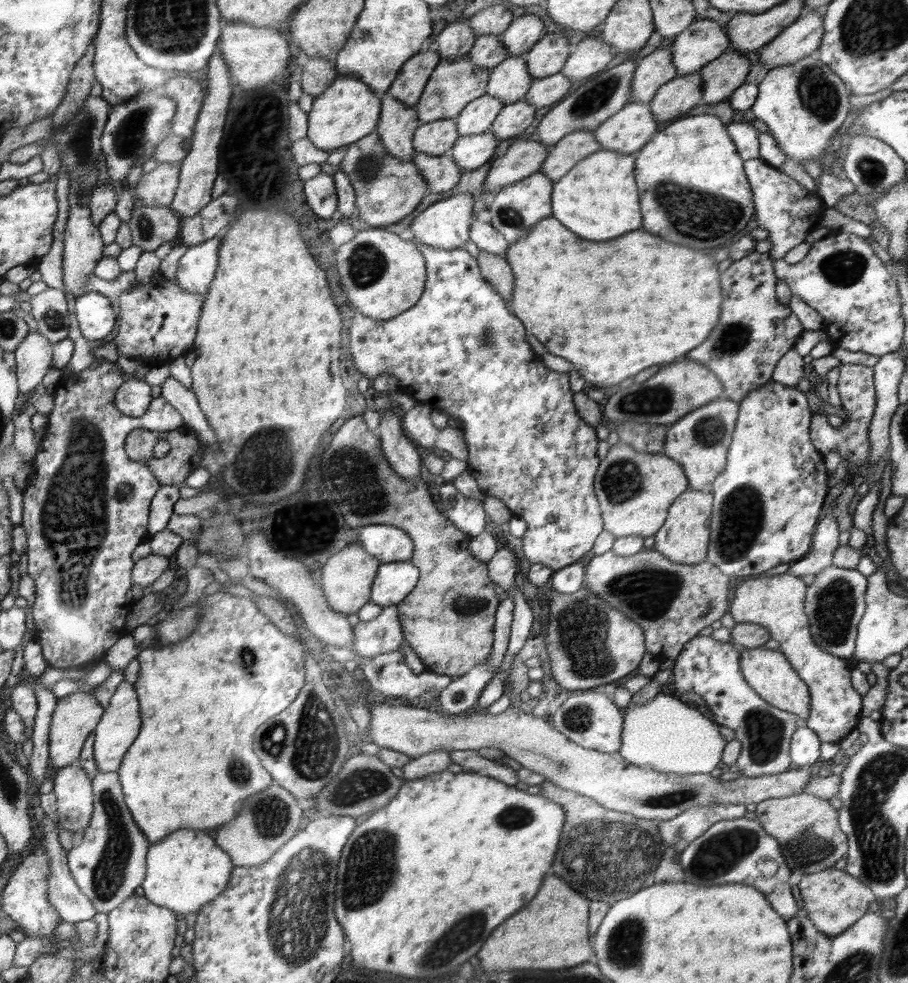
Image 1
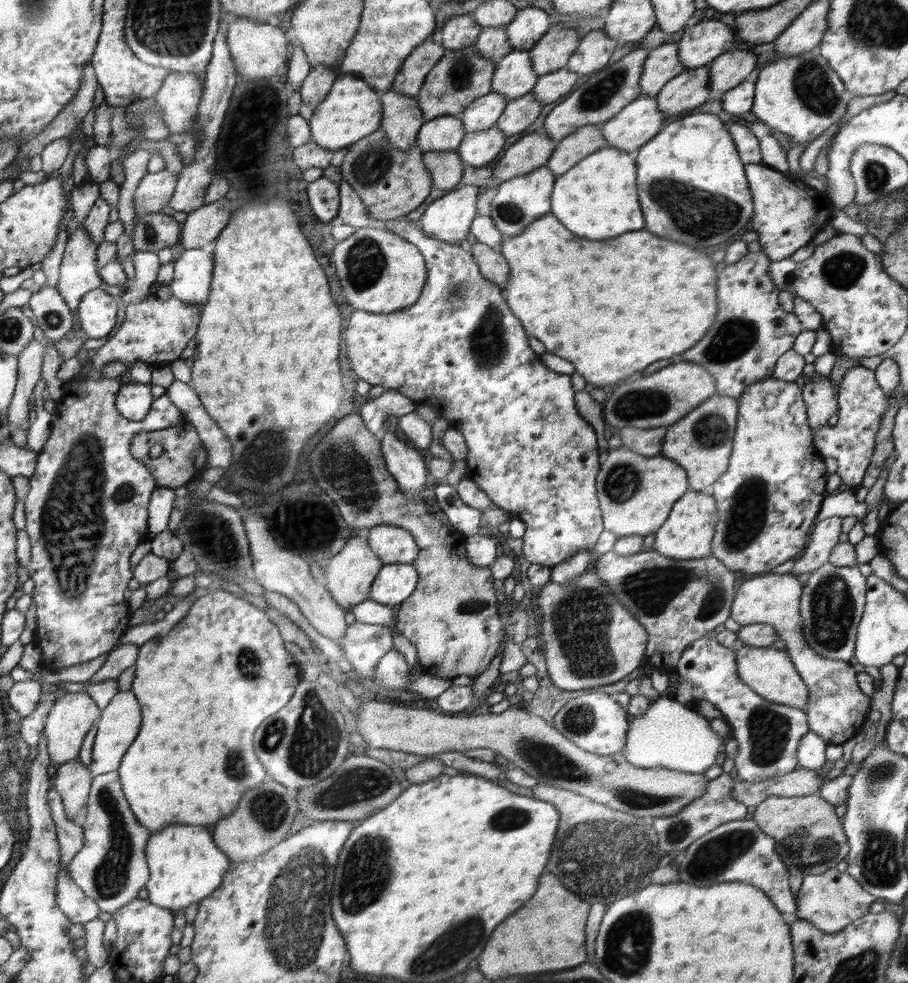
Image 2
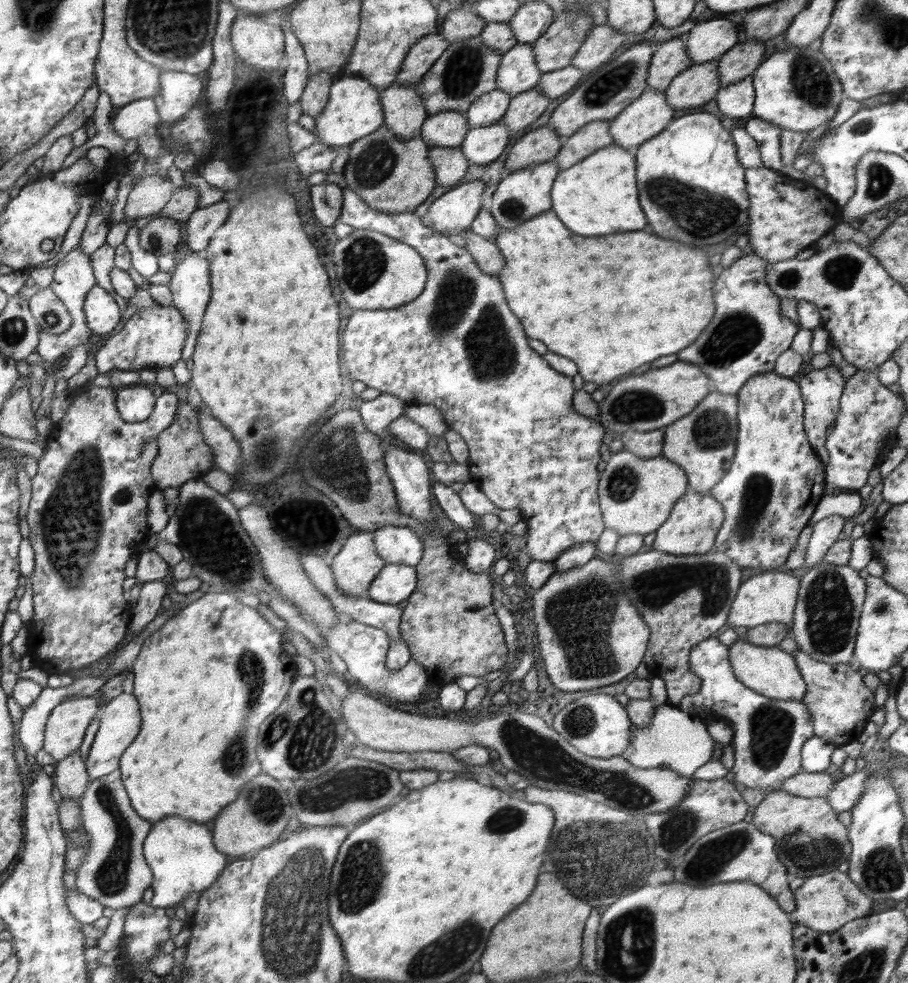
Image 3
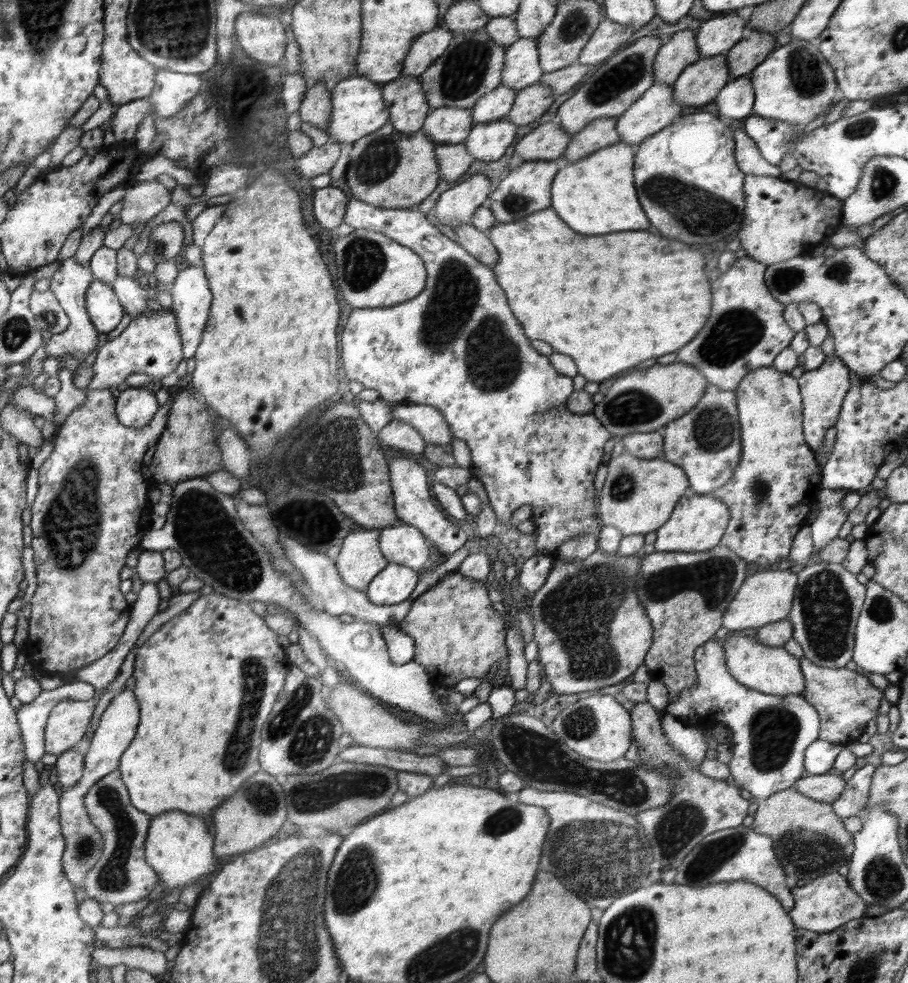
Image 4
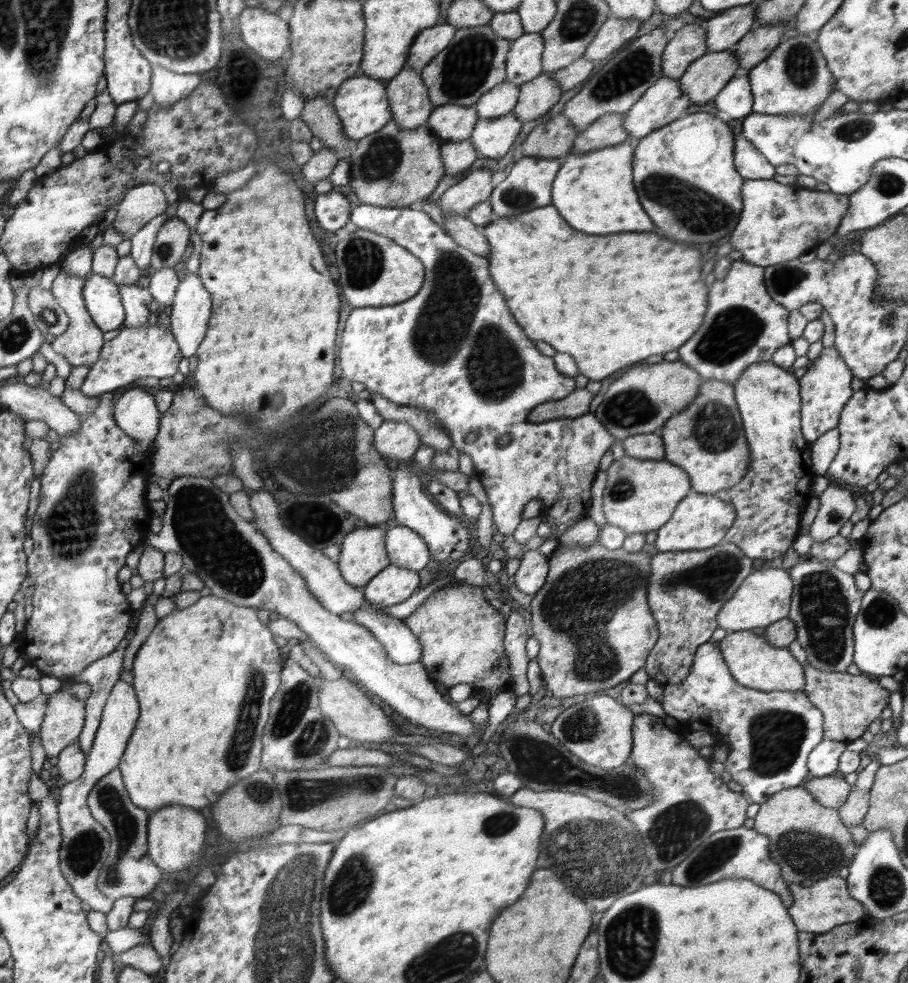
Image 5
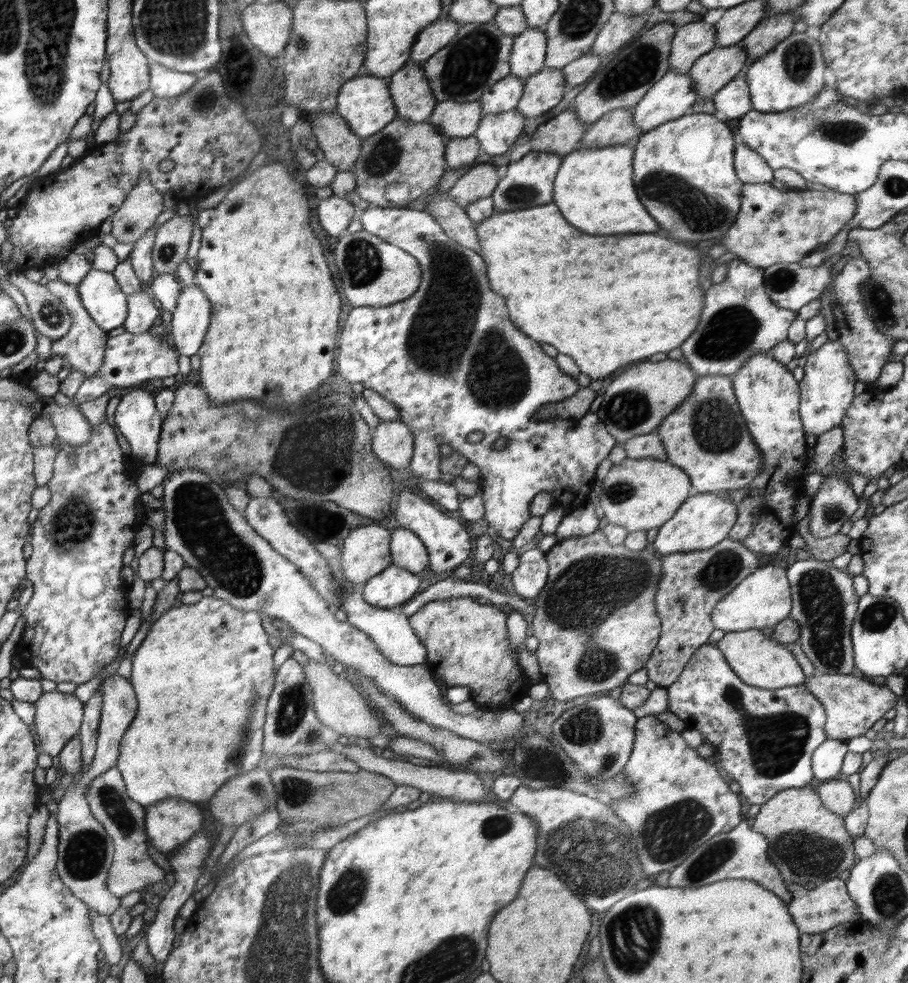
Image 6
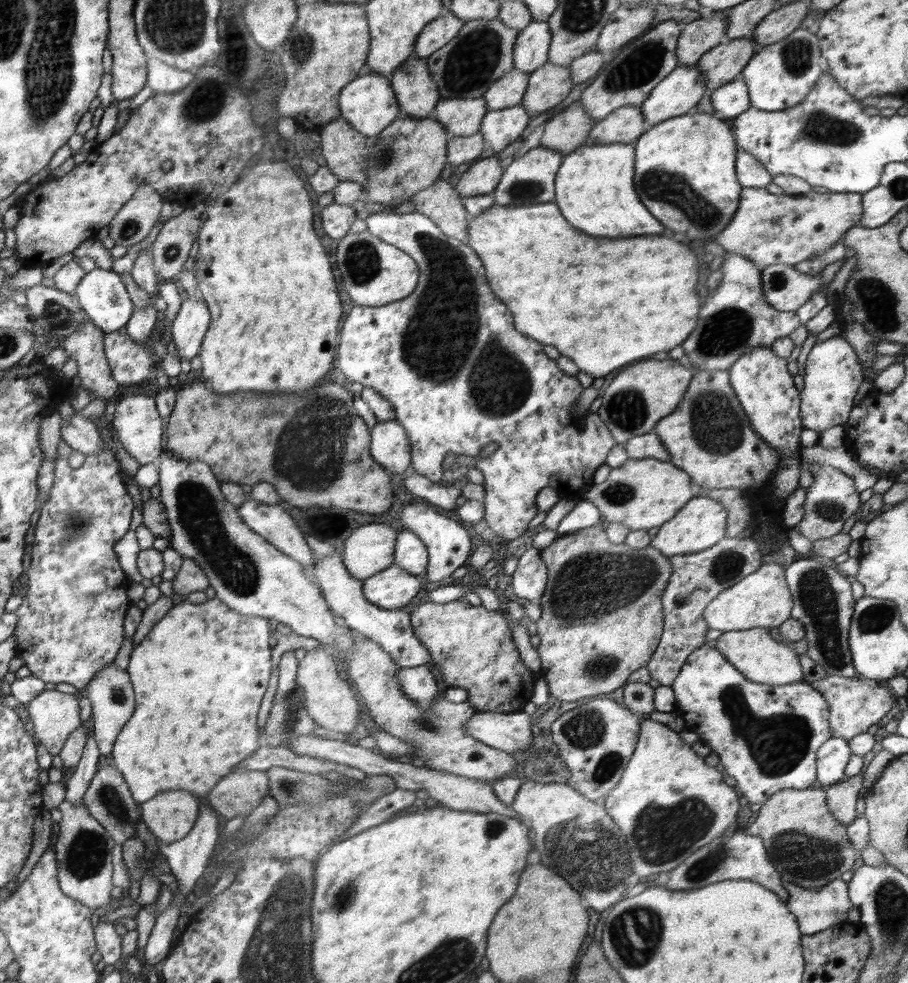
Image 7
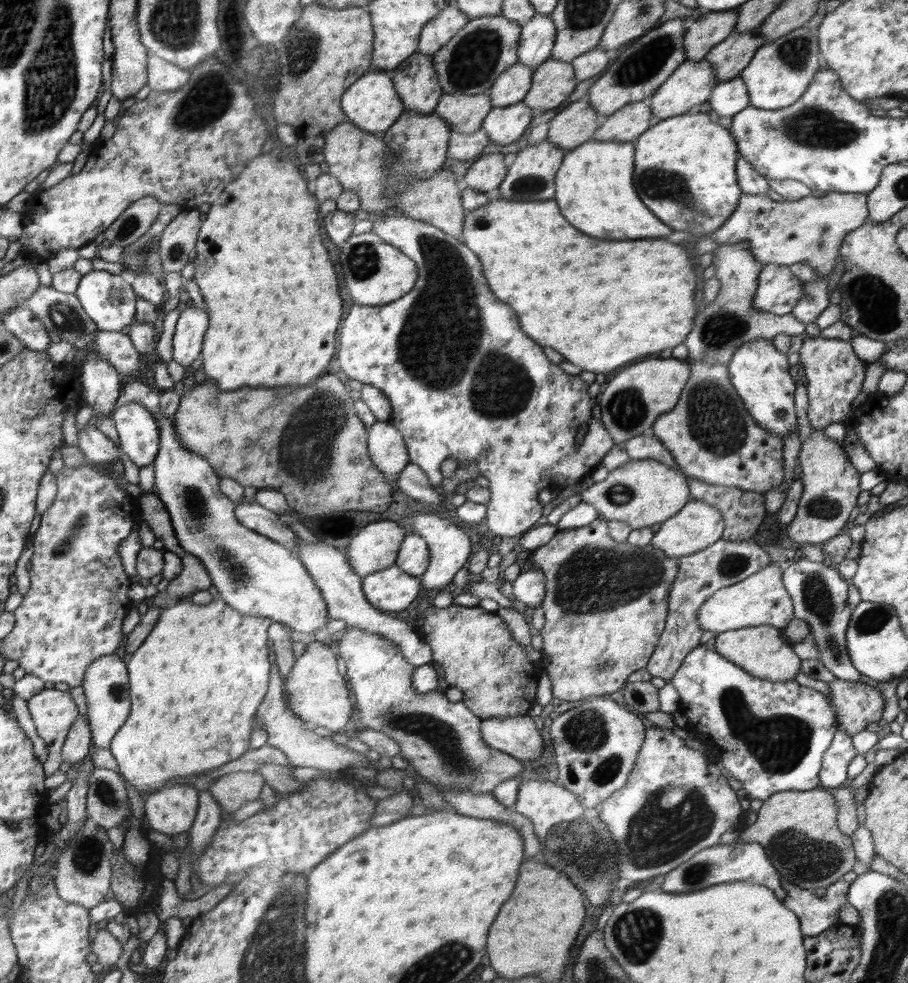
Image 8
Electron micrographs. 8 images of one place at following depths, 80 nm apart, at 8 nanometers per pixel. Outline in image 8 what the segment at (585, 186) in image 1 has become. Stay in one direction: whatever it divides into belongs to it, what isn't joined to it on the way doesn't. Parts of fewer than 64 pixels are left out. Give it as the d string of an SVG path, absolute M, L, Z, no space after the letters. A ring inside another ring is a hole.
M590 139L565 153L555 178L556 202L562 216L584 234L602 240L666 238L672 228L658 220L644 204L632 184L635 161L633 142Z

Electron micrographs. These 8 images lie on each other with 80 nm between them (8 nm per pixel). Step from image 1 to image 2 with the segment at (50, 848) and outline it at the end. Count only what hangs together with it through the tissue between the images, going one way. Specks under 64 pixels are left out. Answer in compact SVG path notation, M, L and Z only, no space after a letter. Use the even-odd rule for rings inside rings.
M64 869L59 870L57 900L72 923L84 925L101 914L100 907L87 897Z

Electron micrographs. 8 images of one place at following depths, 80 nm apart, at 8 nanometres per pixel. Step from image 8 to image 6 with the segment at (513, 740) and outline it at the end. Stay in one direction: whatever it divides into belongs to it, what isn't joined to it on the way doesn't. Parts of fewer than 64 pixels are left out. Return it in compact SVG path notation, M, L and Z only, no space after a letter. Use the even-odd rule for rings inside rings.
M174 469L166 473L162 486L164 491L161 500L164 502L166 522L163 539L158 545L163 550L176 552L184 560L185 566L195 568L201 573L207 586L214 589L214 598L229 601L234 608L240 610L261 612L274 619L279 618L288 622L295 632L320 644L328 658L341 669L349 673L352 670L360 671L365 677L370 677L378 688L393 696L409 713L431 724L436 732L460 735L480 743L508 742L524 729L524 714L513 708L501 713L480 709L468 715L455 714L449 705L444 703L436 682L432 682L432 674L428 672L429 666L426 663L411 666L392 664L378 651L377 644L368 633L358 630L354 625L348 628L346 624L338 622L330 612L327 600L312 588L312 584L304 576L300 576L301 570L298 570L298 565L281 556L253 526L250 526L244 514L229 503L225 489L208 474L194 469Z

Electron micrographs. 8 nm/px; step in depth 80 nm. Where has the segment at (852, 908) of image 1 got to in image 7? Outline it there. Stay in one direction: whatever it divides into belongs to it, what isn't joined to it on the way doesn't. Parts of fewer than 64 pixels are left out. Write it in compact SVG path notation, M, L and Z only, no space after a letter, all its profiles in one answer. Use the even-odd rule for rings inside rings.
M841 878L830 881L818 892L783 883L789 892L786 904L796 917L803 935L825 931L846 920L848 911L853 907L847 886L848 883Z

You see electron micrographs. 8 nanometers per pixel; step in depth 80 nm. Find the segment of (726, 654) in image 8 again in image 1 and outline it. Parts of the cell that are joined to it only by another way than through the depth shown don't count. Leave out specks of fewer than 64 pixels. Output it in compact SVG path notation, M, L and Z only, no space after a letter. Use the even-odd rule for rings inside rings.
M765 647L745 649L740 656L740 668L744 680L768 703L780 710L785 710L805 721L808 718L811 694L808 685L798 676L794 667L779 650Z

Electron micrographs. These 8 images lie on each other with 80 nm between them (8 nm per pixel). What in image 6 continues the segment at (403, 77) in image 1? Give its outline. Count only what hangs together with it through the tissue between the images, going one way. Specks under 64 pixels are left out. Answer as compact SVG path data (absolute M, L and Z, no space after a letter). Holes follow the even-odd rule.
M443 17L434 24L429 24L418 36L417 44L413 47L410 64L423 66L426 60L436 55L449 44L460 28L461 24L449 17Z

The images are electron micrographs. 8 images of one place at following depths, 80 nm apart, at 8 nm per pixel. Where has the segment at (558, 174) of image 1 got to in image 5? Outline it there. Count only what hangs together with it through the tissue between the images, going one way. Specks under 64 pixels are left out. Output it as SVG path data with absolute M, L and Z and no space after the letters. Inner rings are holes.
M622 113L601 116L579 133L570 152L580 154L624 142L629 137L623 127L624 119Z

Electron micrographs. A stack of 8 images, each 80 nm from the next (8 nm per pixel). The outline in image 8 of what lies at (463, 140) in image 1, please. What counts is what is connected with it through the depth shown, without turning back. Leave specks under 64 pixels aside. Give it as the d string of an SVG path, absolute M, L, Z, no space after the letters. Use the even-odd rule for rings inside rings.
M524 102L493 108L484 119L482 128L494 145L507 145L519 139L532 122L534 110Z

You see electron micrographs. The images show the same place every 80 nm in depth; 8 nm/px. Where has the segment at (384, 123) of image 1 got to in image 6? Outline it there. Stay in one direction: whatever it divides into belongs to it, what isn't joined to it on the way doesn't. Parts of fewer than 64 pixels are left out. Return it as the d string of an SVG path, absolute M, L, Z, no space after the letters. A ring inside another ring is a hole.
M406 64L388 81L390 96L398 109L399 118L408 123L426 122L438 103L423 68L416 64Z

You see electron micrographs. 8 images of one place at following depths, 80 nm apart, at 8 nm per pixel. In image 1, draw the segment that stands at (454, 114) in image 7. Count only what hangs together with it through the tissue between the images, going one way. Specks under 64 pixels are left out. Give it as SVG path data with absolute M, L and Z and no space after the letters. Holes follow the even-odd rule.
M442 119L420 125L413 138L416 153L440 156L448 154L459 139L455 119Z

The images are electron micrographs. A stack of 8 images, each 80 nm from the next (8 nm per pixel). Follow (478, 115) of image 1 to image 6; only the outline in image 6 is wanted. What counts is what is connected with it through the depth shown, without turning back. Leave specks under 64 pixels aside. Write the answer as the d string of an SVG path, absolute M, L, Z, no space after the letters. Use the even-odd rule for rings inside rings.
M510 74L493 84L489 92L479 100L483 116L516 109L522 97L524 83L520 77Z

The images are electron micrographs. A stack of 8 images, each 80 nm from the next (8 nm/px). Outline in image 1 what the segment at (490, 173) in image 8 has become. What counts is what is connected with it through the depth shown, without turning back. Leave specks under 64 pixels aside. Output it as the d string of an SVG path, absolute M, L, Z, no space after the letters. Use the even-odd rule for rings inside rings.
M469 192L451 195L446 199L436 201L415 217L409 226L414 234L412 242L452 250L464 247L469 240L469 228L474 221L472 207L474 199Z

